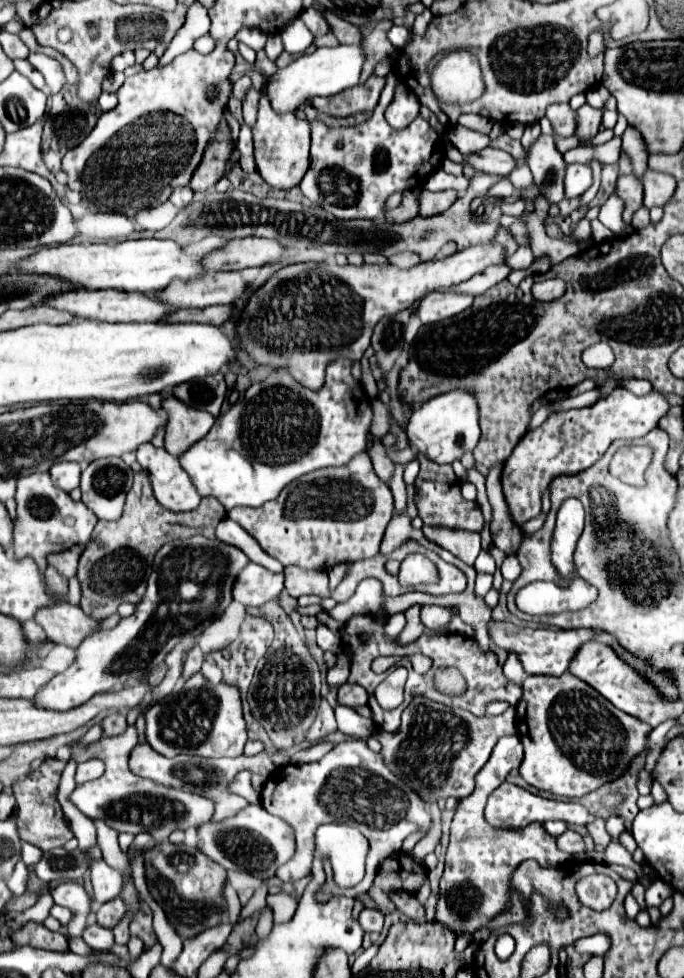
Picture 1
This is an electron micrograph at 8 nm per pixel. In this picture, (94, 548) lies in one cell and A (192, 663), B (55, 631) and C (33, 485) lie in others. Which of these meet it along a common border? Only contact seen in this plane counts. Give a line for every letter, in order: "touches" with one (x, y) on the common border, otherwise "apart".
A: apart
B: touches (88, 615)
C: touches (92, 532)

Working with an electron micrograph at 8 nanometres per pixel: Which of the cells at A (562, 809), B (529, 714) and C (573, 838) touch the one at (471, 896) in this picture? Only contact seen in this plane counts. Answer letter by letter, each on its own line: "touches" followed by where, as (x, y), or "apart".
A: touches (504, 826)
B: touches (523, 747)
C: touches (560, 850)

